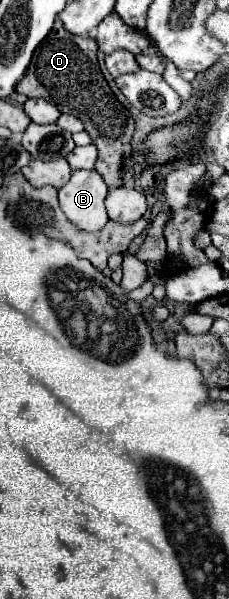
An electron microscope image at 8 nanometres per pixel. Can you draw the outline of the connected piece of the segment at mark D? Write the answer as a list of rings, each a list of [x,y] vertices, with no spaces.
[[[56,19],[50,35],[34,51],[32,63],[24,79],[16,85],[16,91],[24,93],[26,97],[42,97],[54,103],[62,113],[72,113],[74,117],[78,117],[86,125],[92,143],[98,147],[98,173],[102,173],[110,187],[118,187],[124,183],[124,147],[132,141],[134,119],[108,87],[98,67],[96,51],[98,47],[94,39],[72,35],[64,29],[62,21]]]

